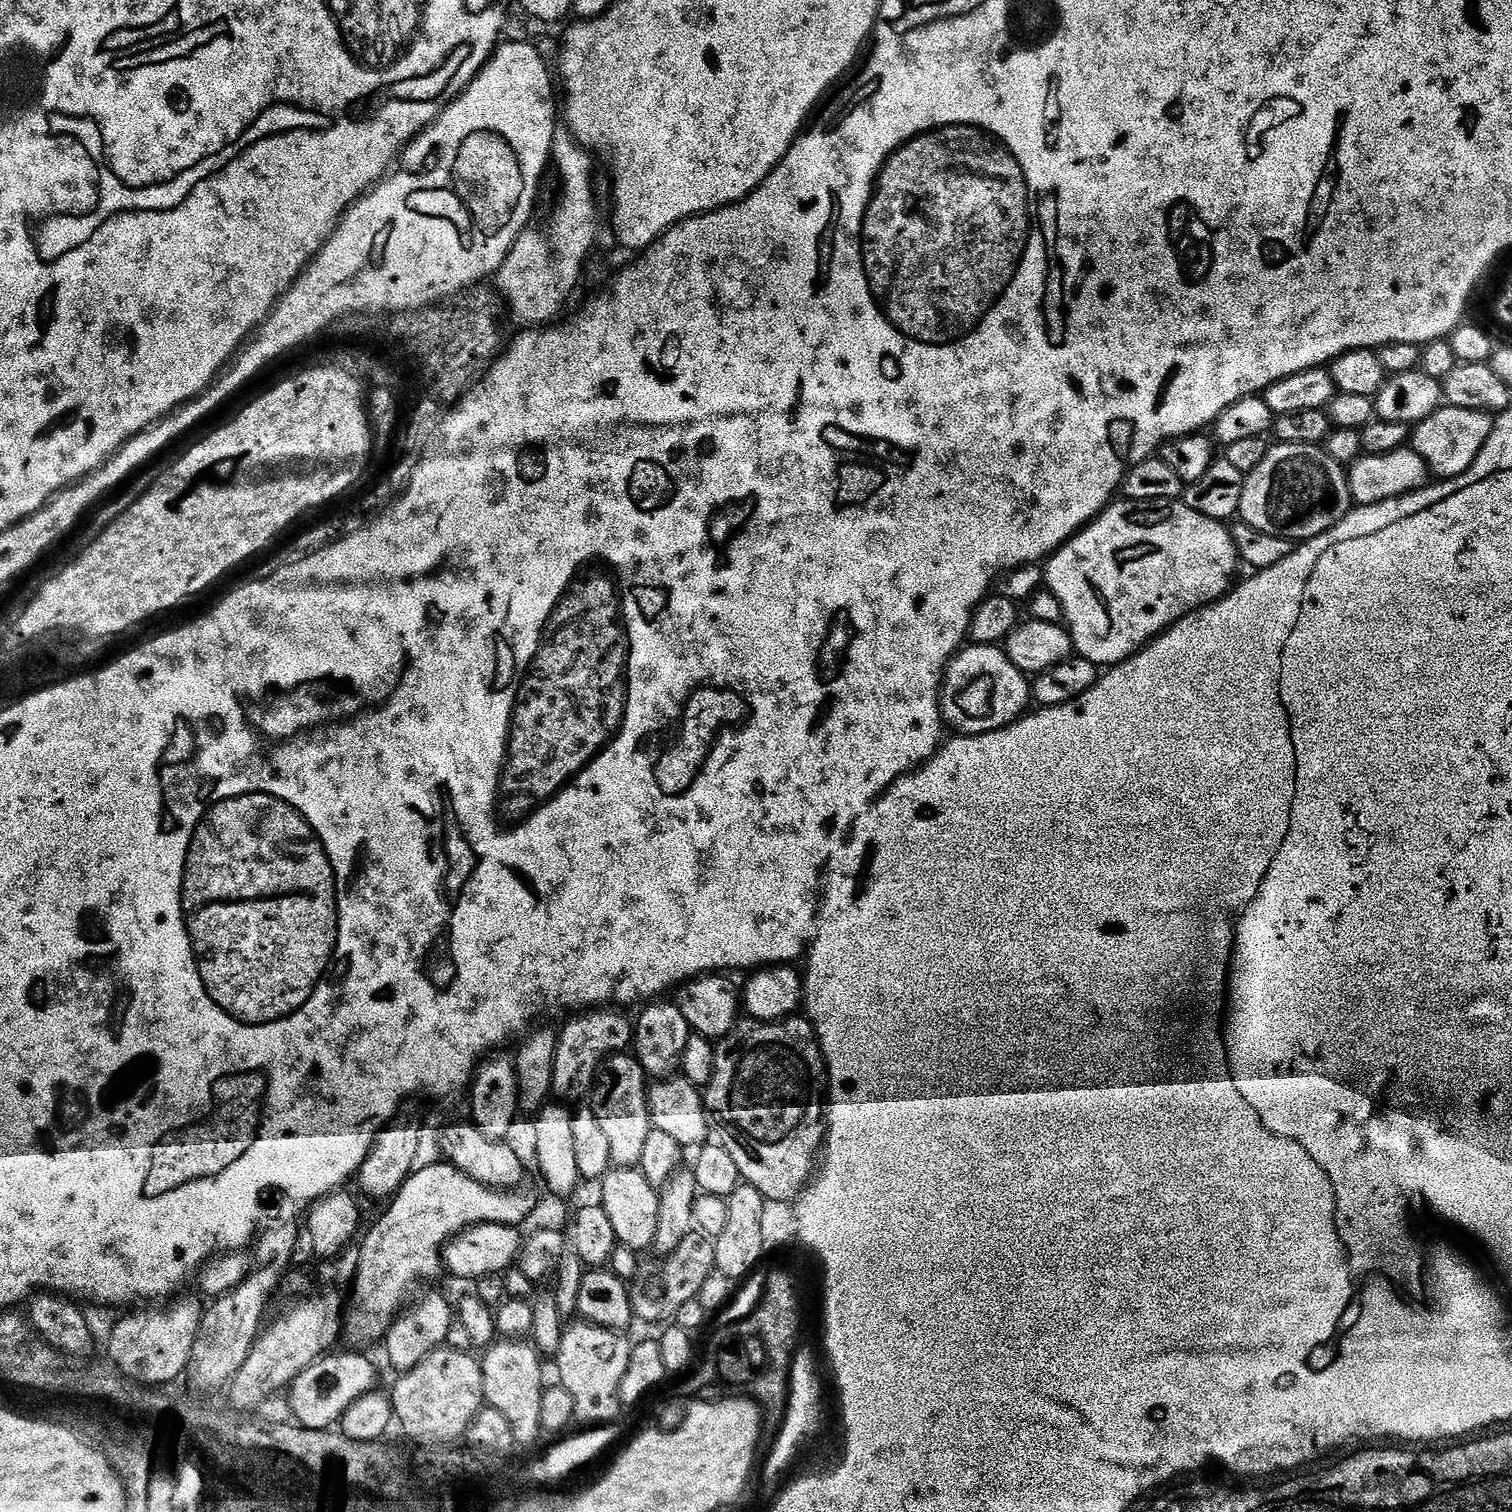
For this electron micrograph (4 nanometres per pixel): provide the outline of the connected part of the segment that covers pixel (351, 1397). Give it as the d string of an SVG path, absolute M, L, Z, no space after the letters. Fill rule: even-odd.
M352 1350L350 1354L329 1353L324 1357L316 1360L313 1365L303 1370L300 1375L293 1381L288 1389L290 1395L290 1408L294 1414L293 1419L306 1429L331 1429L336 1423L341 1421L344 1412L367 1393L375 1389L376 1368L373 1362L366 1356L356 1354Z

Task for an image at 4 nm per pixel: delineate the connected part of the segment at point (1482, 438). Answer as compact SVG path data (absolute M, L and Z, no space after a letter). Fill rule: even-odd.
M1442 406L1437 412L1430 414L1430 418L1411 429L1410 447L1427 462L1428 471L1433 477L1441 481L1454 479L1470 470L1482 446L1486 446L1490 438L1493 423L1493 417L1487 412Z

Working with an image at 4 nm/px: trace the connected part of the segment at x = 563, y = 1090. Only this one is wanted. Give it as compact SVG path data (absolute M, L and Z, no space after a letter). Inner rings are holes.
M599 1008L577 1013L560 1028L553 1062L552 1091L559 1099L578 1100L595 1087L598 1070L605 1058L625 1051L634 1040L634 1026L610 1008ZM628 1045L628 1047L626 1047Z

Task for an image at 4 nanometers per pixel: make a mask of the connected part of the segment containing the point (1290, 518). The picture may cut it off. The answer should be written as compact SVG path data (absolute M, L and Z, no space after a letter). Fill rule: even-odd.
M1278 442L1265 454L1252 472L1247 473L1238 514L1243 523L1260 533L1301 544L1332 529L1348 515L1353 506L1347 469L1331 457L1327 449L1319 445Z

